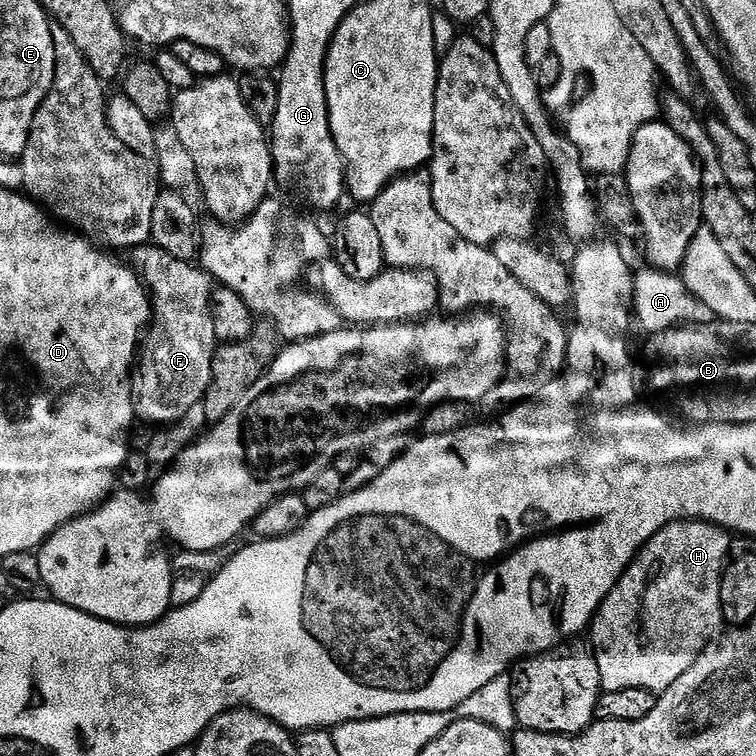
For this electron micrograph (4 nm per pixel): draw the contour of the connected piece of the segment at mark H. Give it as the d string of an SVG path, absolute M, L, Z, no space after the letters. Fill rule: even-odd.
M679 520L673 524L667 524L665 528L658 530L658 534L654 534L654 538L650 538L650 542L646 542L644 549L622 574L622 578L614 586L614 590L610 590L610 594L601 602L599 610L592 617L590 647L598 662L600 686L604 692L637 688L638 690L650 690L657 694L663 694L670 686L674 686L674 682L678 682L678 678L682 678L682 674L686 674L686 670L690 670L690 666L694 666L694 662L702 654L704 647L707 646L709 640L713 639L721 631L724 624L722 602L720 601L720 579L728 559L729 543L730 536L725 529L718 528L714 524L707 524L701 520Z

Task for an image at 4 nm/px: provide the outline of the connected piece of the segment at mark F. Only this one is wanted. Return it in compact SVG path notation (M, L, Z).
M149 242L131 249L131 267L144 282L152 301L152 319L146 332L146 339L138 353L132 373L132 405L136 420L144 424L171 426L186 418L186 414L201 407L204 395L212 384L212 359L216 357L218 341L214 334L212 317L212 293L214 281L203 268L195 263L174 258L166 250Z

